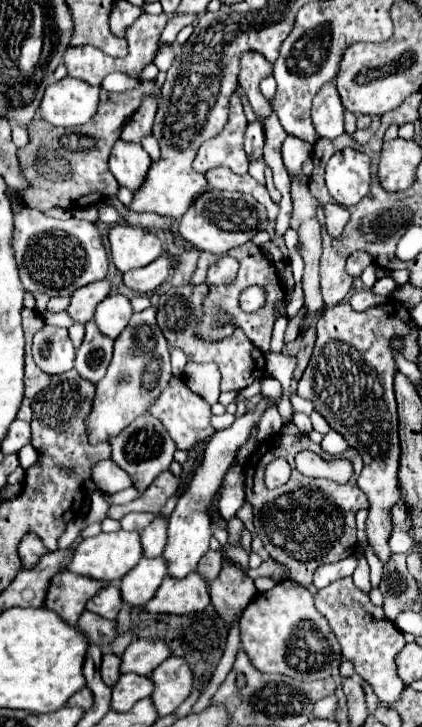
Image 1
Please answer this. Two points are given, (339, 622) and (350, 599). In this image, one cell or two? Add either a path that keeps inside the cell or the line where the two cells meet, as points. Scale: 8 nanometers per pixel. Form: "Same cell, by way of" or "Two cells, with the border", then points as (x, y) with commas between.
Same cell, by way of (345, 611)

